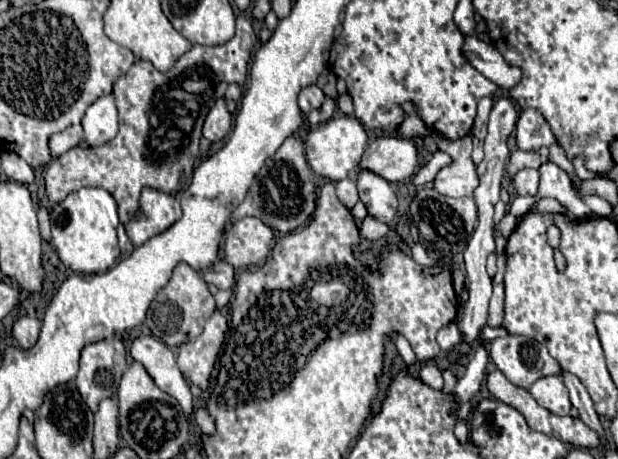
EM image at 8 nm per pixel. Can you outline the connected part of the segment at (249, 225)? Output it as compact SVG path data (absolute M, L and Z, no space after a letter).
M242 218L226 234L226 262L234 268L248 268L266 260L274 232L258 218Z

